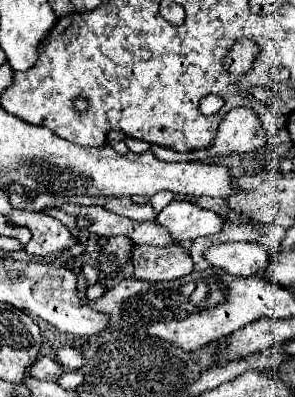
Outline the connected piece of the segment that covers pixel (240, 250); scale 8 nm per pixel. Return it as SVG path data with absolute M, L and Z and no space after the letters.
M222 243L206 249L204 259L230 275L250 277L270 263L270 249L260 243Z

